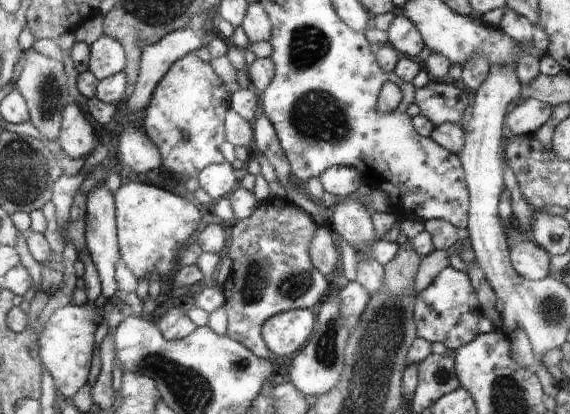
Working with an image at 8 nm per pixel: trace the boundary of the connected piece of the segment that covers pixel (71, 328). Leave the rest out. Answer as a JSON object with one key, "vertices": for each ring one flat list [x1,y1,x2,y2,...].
{"vertices":[[86,244,77,257,85,263,84,279,87,285,88,301,84,305,66,305,54,312,46,322,41,335,41,358,47,369,51,372,56,386,60,392,68,397,74,397,80,390,88,389,88,378,92,370,92,360,96,356,96,332,105,319,105,315,96,306,98,298,103,295,103,280,100,278,98,266,92,258,92,252]]}

